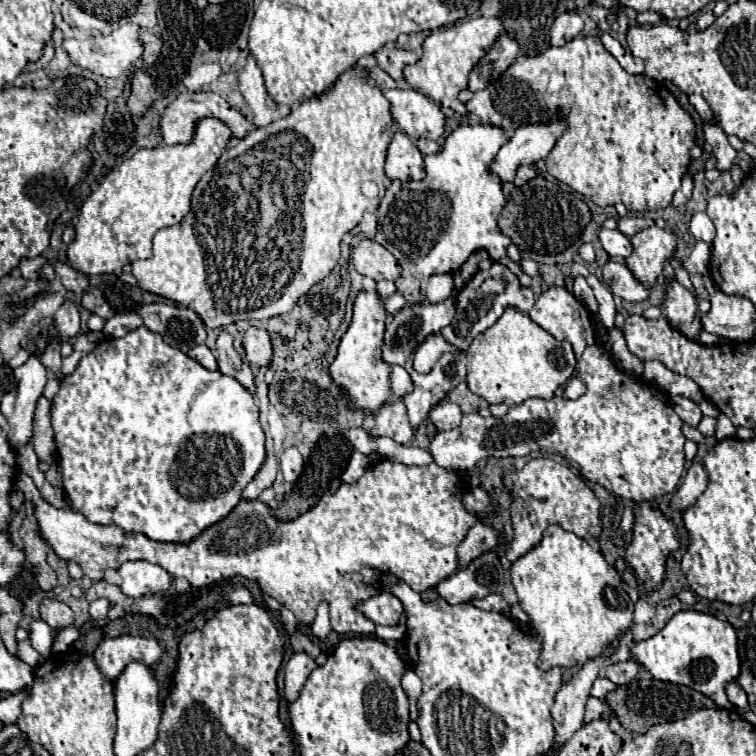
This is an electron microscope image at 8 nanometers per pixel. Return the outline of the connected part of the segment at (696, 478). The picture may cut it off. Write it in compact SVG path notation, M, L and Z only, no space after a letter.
M691 464L683 484L679 486L677 494L671 500L671 506L675 510L689 508L705 492L705 488L707 488L707 472L705 472L705 468L701 464Z

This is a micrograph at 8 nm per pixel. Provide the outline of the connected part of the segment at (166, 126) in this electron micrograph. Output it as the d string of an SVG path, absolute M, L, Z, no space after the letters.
M183 92L183 94L179 94L179 98L175 98L175 102L171 102L165 108L165 112L161 116L161 124L157 126L157 134L163 140L163 144L191 142L195 122L205 118L205 116L215 116L215 118L223 120L231 128L235 138L243 138L245 134L249 134L253 130L253 126L245 120L245 116L239 114L235 108L231 108L219 94L215 94L215 92Z

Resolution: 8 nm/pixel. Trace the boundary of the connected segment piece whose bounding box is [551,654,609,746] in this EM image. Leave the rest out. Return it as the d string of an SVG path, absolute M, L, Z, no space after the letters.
M597 656L585 662L579 670L573 672L569 682L565 682L555 698L553 704L553 724L555 724L555 746L567 742L581 726L583 726L583 712L585 702L589 698L589 690L593 682L599 678L605 662L609 656Z

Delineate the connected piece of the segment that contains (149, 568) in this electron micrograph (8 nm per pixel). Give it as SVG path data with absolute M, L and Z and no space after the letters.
M145 560L121 564L119 574L123 578L123 584L121 584L123 594L131 598L165 592L171 588L171 576L167 574L167 570Z

